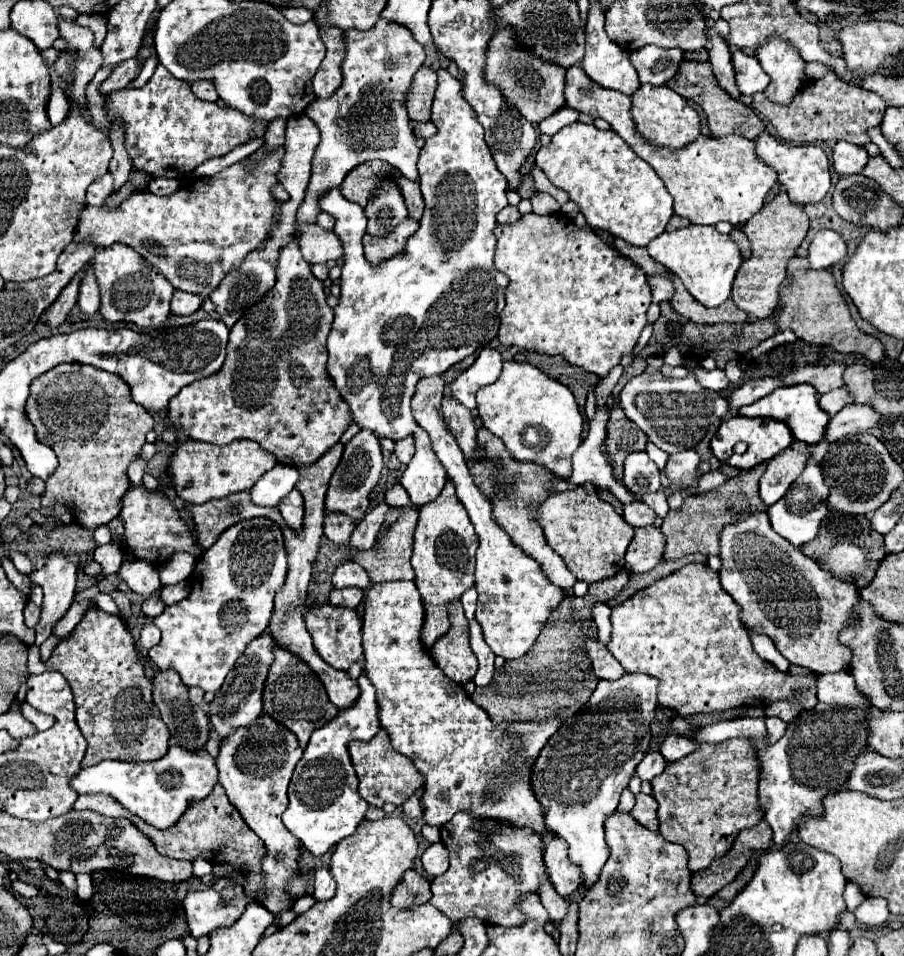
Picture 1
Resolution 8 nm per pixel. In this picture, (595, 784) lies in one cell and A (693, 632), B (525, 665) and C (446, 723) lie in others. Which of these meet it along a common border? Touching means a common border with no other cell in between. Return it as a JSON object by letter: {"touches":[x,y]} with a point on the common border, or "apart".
{"A":{"touches":[649,675]},"B":{"touches":[585,702]},"C":{"touches":[532,775]}}

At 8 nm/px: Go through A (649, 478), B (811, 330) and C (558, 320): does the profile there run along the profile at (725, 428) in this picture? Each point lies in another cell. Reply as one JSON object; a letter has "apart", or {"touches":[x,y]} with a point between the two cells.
{"A":"apart","B":"apart","C":"apart"}

